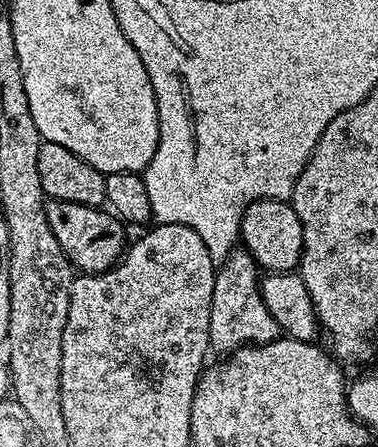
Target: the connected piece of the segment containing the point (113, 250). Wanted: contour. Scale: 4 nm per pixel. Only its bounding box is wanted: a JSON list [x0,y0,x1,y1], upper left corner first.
[45,198,129,274]

